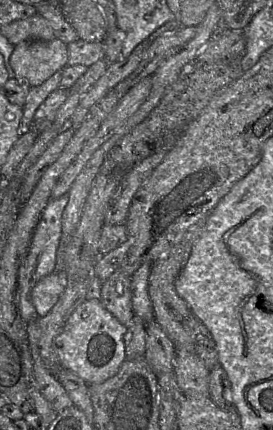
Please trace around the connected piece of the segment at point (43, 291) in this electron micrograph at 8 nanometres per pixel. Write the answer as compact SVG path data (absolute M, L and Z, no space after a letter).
M54 271L35 284L31 291L31 299L39 318L50 312L66 284L67 275L64 271Z

